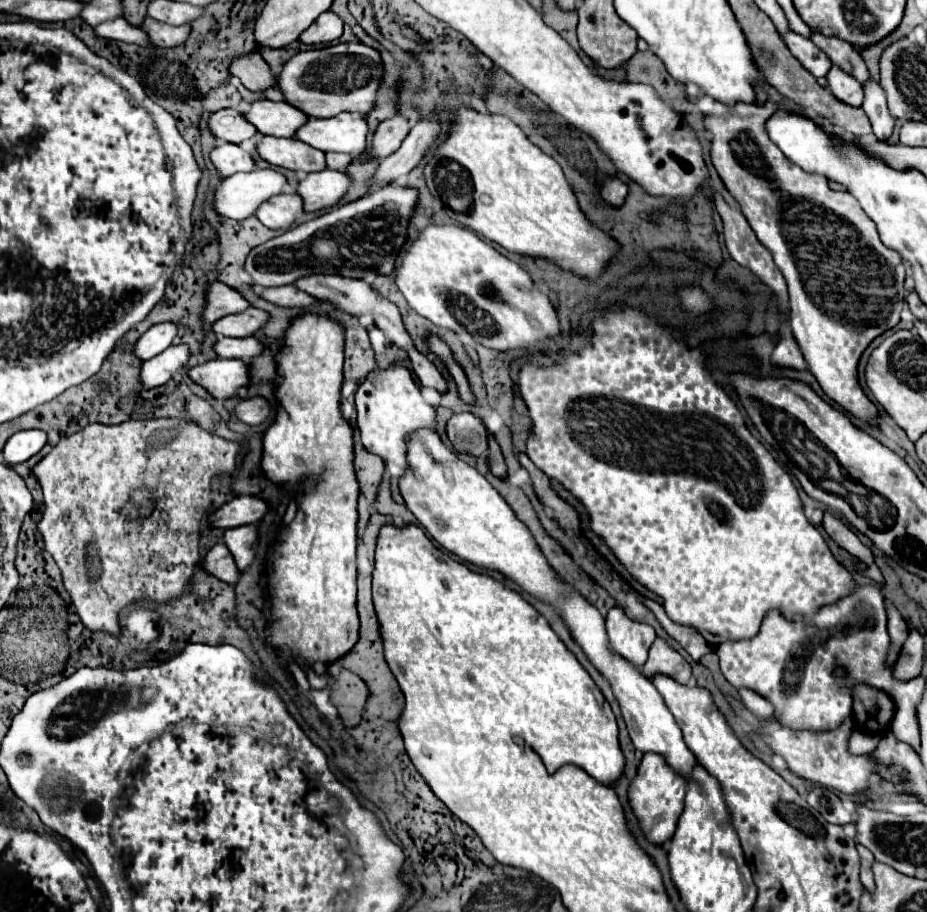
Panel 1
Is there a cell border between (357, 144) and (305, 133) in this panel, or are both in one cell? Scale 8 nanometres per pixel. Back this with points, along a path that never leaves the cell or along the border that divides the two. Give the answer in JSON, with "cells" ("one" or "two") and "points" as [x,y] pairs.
{"cells":"one","points":[[332,132]]}

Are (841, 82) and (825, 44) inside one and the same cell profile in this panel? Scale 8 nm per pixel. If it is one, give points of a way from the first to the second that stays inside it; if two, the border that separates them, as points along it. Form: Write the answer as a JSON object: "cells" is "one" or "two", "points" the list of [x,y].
{"cells":"two","points":[[832,66],[838,67],[841,71],[844,71],[845,73],[852,75],[860,83],[860,86],[862,86]]}

